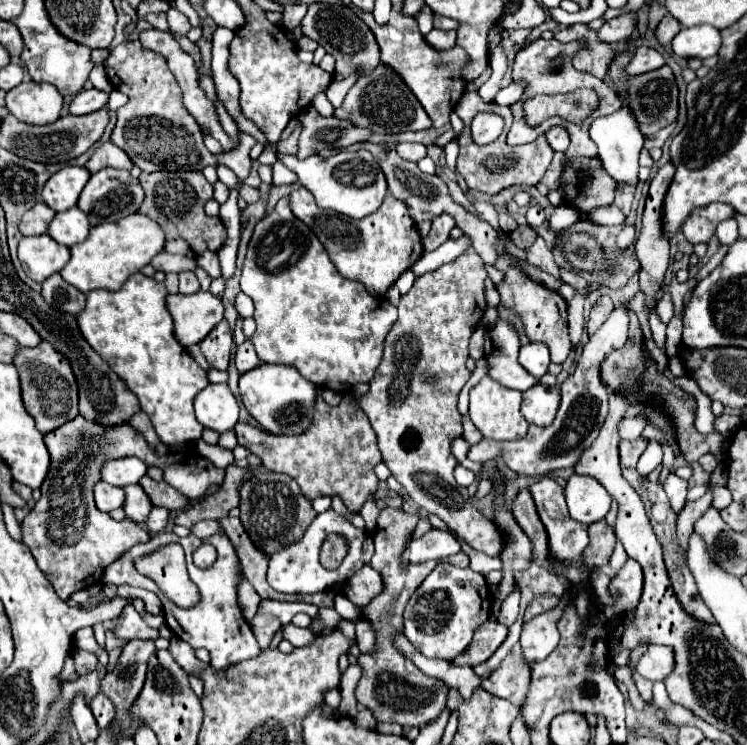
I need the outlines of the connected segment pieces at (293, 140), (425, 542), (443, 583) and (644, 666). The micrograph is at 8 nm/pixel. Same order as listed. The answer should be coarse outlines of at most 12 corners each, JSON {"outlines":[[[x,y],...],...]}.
{"outlines":[[[301,124],[293,134],[279,142],[279,154],[297,154],[297,138],[301,134]],[[431,528],[411,540],[409,560],[427,562],[461,552],[449,530]],[[439,564],[405,608],[405,636],[451,662],[489,618],[471,568]],[[649,645],[635,664],[647,680],[665,680],[675,664],[671,647]]]}

